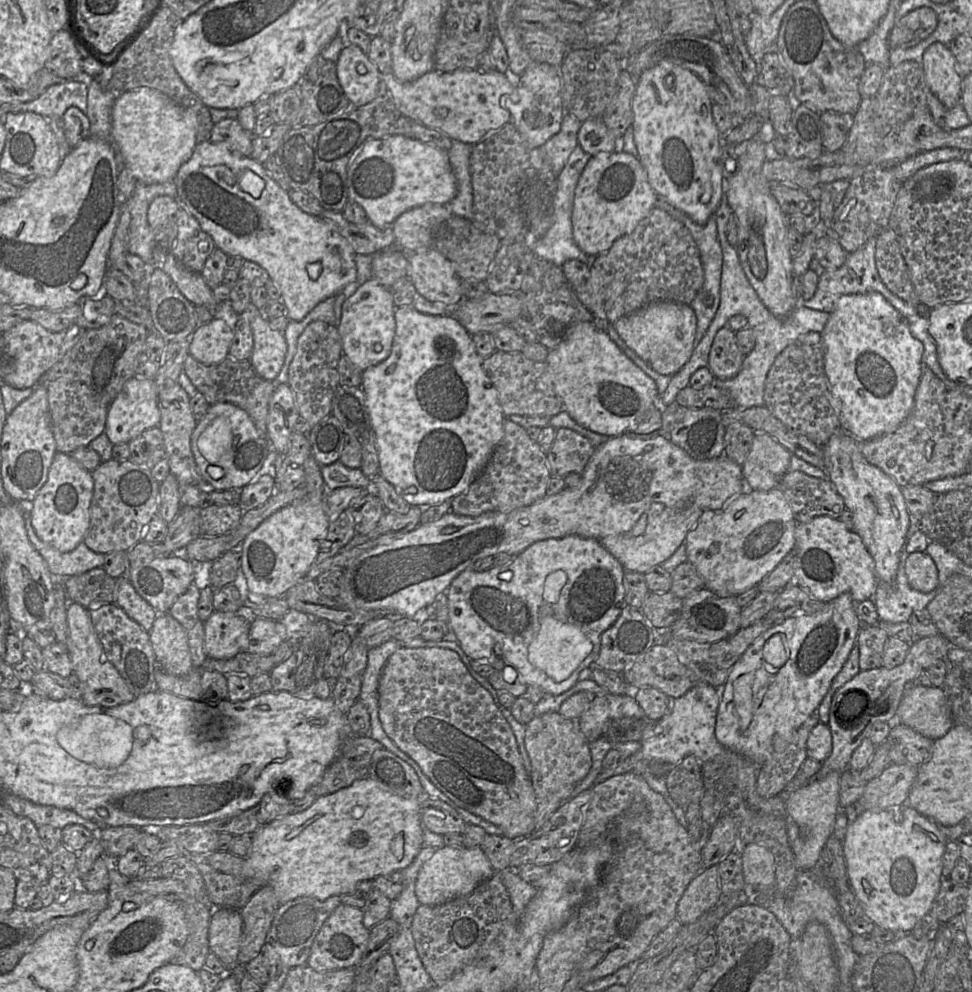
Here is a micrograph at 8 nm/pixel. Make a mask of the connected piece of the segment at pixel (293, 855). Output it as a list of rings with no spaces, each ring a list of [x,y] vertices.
[[[370,777],[355,780],[350,786],[342,788],[334,793],[318,797],[313,804],[300,813],[293,813],[282,816],[272,822],[260,827],[253,833],[251,851],[245,857],[243,875],[258,887],[271,886],[280,904],[284,904],[301,896],[313,897],[325,900],[333,895],[342,895],[354,891],[356,884],[362,880],[373,880],[374,878],[387,875],[391,872],[402,870],[408,867],[419,854],[424,846],[423,825],[420,818],[420,799],[407,798],[395,794]]]

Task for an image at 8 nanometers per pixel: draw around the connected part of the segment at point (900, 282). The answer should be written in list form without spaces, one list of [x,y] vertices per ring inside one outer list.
[[[890,228],[882,230],[876,237],[875,266],[891,293],[913,306],[920,303],[896,235]]]

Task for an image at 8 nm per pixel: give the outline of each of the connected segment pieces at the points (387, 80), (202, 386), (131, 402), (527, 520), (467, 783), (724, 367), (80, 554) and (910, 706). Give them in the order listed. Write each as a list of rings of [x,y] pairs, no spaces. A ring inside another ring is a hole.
[[[458,69],[453,72],[432,70],[412,82],[400,82],[393,73],[387,73],[382,75],[382,84],[404,116],[428,128],[439,130],[452,140],[470,145],[477,144],[511,122],[506,102],[517,103],[520,99],[516,86],[505,73],[495,69],[491,72],[480,72],[477,69]],[[439,107],[448,110],[446,118],[436,117],[435,110]]]
[[[188,354],[184,361],[183,371],[198,392],[203,394],[211,405],[227,402],[238,406],[248,413],[256,428],[268,439],[268,406],[276,387],[274,387],[272,381],[266,380],[257,374],[250,359],[238,361],[227,357],[221,363],[205,365]]]
[[[134,376],[108,406],[104,433],[113,445],[129,443],[144,430],[157,427],[159,422],[158,393],[154,381]]]
[[[624,433],[616,437],[609,438],[605,443],[595,447],[593,454],[589,458],[584,471],[581,474],[581,484],[577,488],[564,488],[560,493],[555,495],[545,495],[529,506],[514,510],[510,513],[486,512],[477,517],[456,515],[449,511],[440,519],[418,525],[414,530],[403,535],[394,535],[379,543],[373,548],[365,551],[355,560],[353,560],[345,569],[341,578],[341,589],[338,599],[350,606],[364,610],[389,611],[392,615],[406,618],[418,618],[424,608],[433,603],[437,595],[447,591],[453,579],[463,570],[470,567],[476,560],[487,556],[495,556],[499,553],[507,553],[515,556],[525,550],[531,544],[550,538],[561,538],[568,535],[577,535],[584,538],[592,538],[601,543],[624,567],[625,571],[639,572],[645,574],[653,567],[661,565],[683,544],[689,530],[691,530],[705,510],[720,510],[732,498],[741,494],[746,487],[746,481],[742,475],[742,467],[725,455],[711,460],[698,461],[691,458],[682,448],[673,444],[670,439],[664,435],[644,440],[629,433]]]
[[[407,648],[397,649],[387,660],[382,669],[378,688],[379,719],[387,736],[410,756],[422,769],[431,782],[455,803],[468,811],[481,816],[485,820],[499,826],[504,836],[518,840],[532,834],[535,830],[534,817],[537,809],[537,798],[532,786],[530,775],[526,772],[517,745],[515,735],[502,713],[494,704],[491,694],[483,688],[469,673],[459,655],[447,648]]]
[[[725,326],[714,337],[707,368],[714,378],[731,379],[739,373],[744,356],[737,345],[735,332]]]
[[[23,512],[27,536],[45,560],[52,575],[53,587],[56,580],[64,580],[69,576],[80,575],[91,569],[102,567],[105,554],[95,553],[82,541],[70,552],[60,552],[51,545],[41,541],[31,524],[30,512]]]
[[[914,686],[906,690],[897,708],[895,721],[932,740],[946,735],[954,725],[944,691],[934,686]]]

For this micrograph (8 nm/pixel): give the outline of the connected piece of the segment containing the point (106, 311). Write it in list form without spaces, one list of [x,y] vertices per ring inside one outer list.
[[[105,293],[97,297],[82,297],[77,303],[80,305],[80,313],[76,325],[83,329],[99,328],[115,314],[114,299]]]

